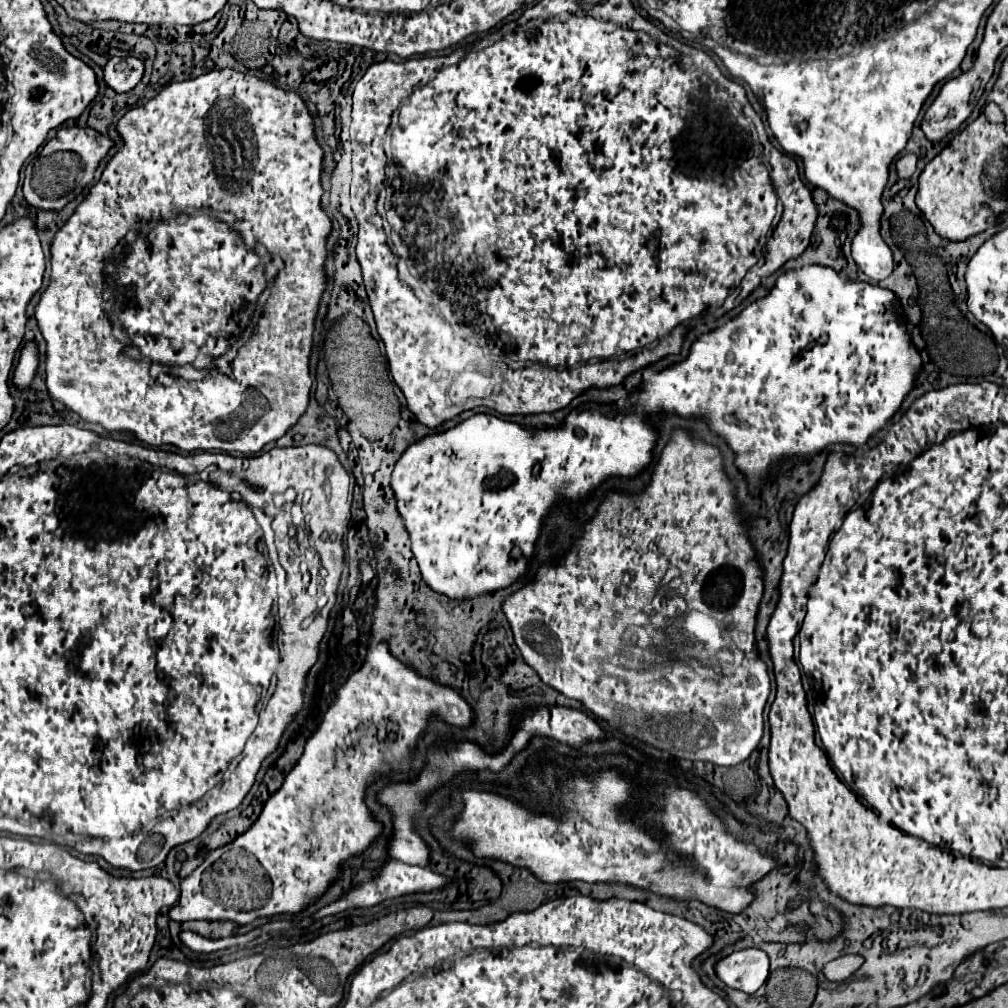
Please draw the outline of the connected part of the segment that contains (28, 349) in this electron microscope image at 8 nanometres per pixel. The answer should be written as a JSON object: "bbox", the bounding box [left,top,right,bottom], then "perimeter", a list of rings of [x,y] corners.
{"bbox":[13,340,39,390],"perimeter":[[[29,340],[29,342],[25,342],[25,346],[21,350],[19,364],[17,364],[15,374],[13,374],[15,388],[27,390],[37,374],[37,368],[39,368],[39,348],[37,348],[35,340]]]}

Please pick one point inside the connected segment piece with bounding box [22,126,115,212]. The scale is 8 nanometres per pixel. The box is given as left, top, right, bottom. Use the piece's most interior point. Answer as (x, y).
(55, 172)

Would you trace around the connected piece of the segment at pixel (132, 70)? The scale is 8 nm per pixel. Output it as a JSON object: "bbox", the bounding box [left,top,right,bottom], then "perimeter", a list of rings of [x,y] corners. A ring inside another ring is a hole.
{"bbox":[103,56,143,92],"perimeter":[[[135,56],[111,58],[103,68],[103,78],[115,92],[129,92],[143,78],[143,60]]]}

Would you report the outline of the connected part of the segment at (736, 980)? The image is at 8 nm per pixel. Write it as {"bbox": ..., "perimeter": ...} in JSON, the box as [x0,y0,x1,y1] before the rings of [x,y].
{"bbox":[715,948,769,994],"perimeter":[[[743,948],[719,960],[715,964],[715,974],[729,988],[753,994],[769,976],[769,958],[759,948]]]}

